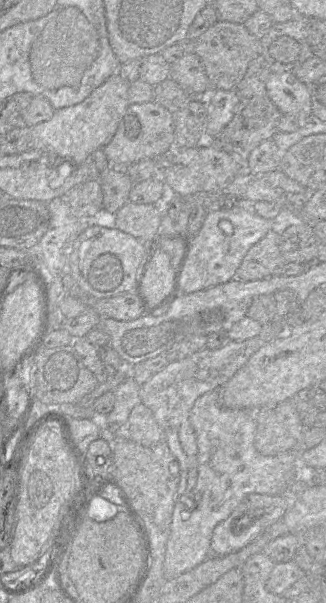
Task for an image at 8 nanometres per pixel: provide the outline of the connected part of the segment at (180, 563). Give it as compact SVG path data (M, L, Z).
M212 390L199 397L189 415L196 434L197 458L187 457L183 451L176 430L164 430L164 441L180 468L180 481L175 495L175 504L166 544L163 563L165 579L173 579L204 562L211 555L212 533L216 525L225 520L249 494L287 494L291 483L301 475L298 455L295 452L263 456L254 446L256 431L255 411L230 409L221 404L220 390Z

